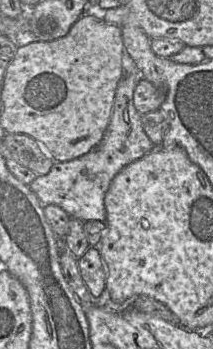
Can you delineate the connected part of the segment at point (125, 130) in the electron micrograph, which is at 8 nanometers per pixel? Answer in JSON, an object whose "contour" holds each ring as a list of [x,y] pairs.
{"contour":[[[124,53],[122,76],[118,82],[112,115],[100,143],[87,154],[66,162],[54,162],[49,173],[38,176],[29,184],[29,188],[45,206],[57,205],[72,218],[84,222],[91,220],[106,221],[104,199],[113,178],[128,164],[139,160],[156,146],[146,135],[138,111],[133,103],[134,90],[141,79],[135,61]]]}

